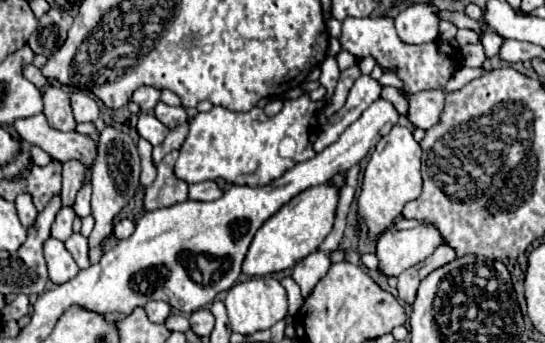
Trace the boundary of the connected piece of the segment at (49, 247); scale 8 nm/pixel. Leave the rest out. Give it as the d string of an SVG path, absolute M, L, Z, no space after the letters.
M48 238L44 242L44 258L46 258L46 264L48 264L50 280L54 284L64 284L80 272L72 254L64 248L64 242L60 242L56 238Z

